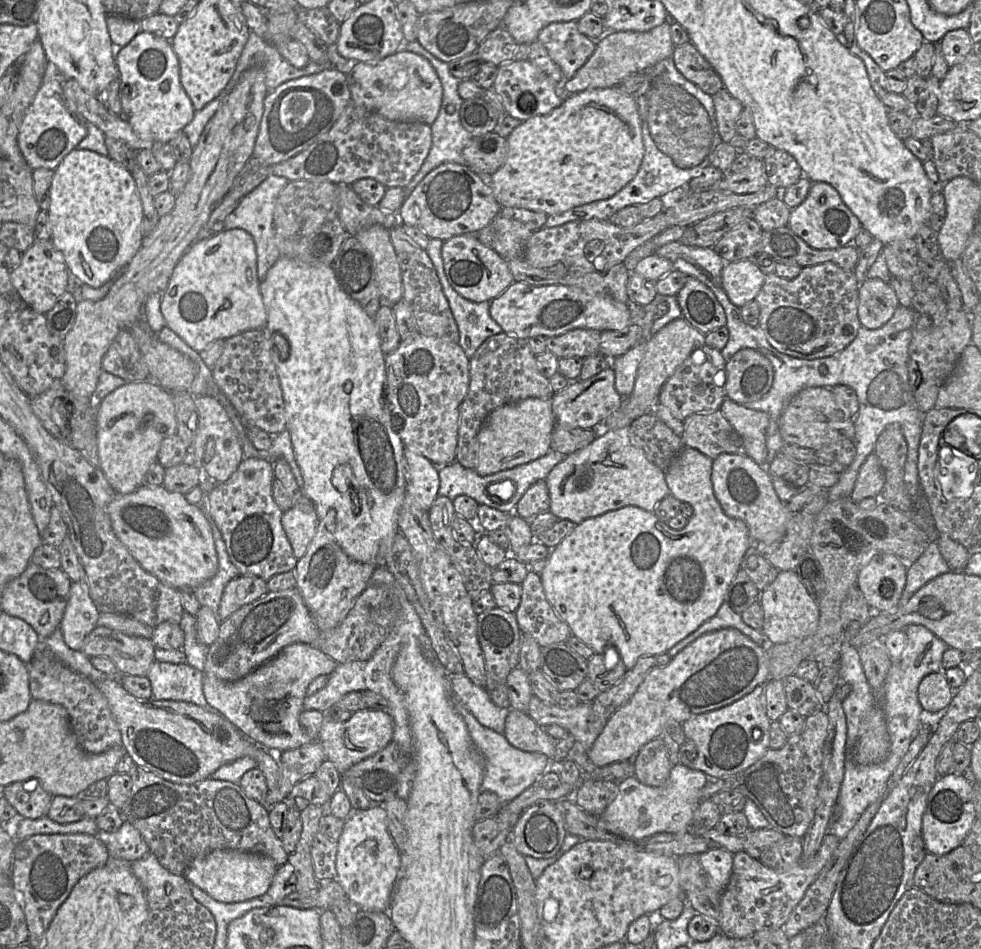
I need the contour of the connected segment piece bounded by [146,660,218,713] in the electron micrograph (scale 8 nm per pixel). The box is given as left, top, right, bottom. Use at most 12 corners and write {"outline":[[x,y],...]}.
{"outline":[[153,661],[146,675],[155,700],[218,713],[203,694],[203,671]]}

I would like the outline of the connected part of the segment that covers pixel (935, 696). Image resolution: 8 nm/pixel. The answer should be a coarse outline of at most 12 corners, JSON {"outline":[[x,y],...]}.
{"outline":[[944,672],[920,682],[917,696],[925,712],[947,709],[954,690]]}

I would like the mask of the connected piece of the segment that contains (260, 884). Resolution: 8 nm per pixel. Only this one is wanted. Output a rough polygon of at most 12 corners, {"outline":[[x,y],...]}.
{"outline":[[219,849],[185,878],[224,903],[270,887],[278,866],[263,854]]}

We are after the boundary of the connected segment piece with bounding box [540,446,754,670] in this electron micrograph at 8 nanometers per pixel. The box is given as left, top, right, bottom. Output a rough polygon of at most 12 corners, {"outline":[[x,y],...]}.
{"outline":[[713,460],[665,470],[681,530],[625,506],[540,574],[593,654],[625,668],[712,618],[747,549]]}

